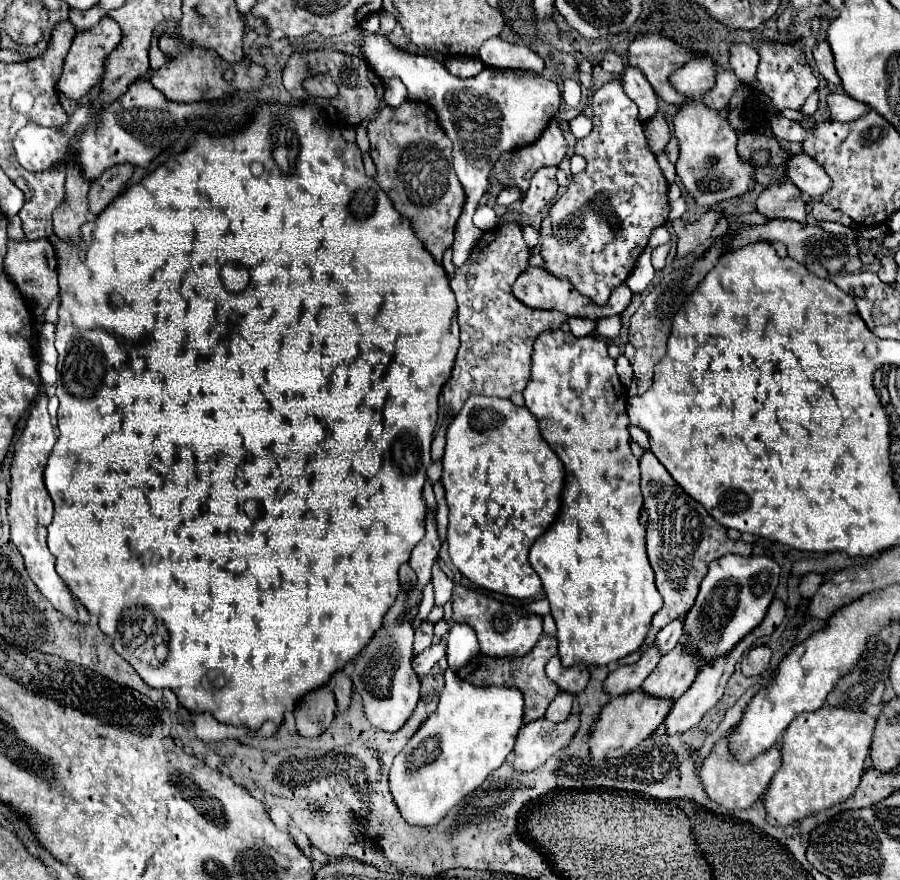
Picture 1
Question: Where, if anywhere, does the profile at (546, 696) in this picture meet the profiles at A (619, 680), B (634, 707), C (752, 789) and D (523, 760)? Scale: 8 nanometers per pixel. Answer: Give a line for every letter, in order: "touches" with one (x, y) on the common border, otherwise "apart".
A: apart
B: apart
C: apart
D: touches (534, 719)

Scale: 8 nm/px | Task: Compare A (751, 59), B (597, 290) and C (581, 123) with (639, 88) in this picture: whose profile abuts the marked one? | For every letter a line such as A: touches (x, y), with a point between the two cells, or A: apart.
A: apart
B: touches (631, 101)
C: apart

